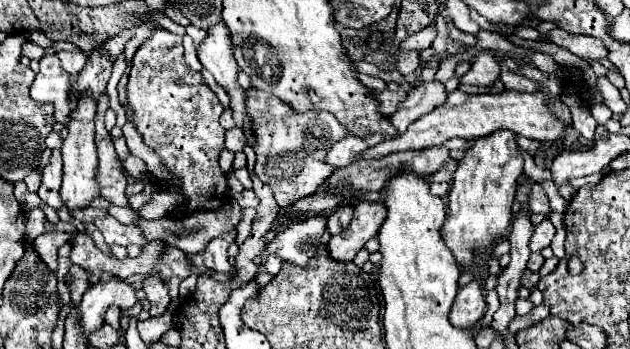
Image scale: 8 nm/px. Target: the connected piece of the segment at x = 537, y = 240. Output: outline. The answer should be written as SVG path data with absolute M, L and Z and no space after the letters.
M545 218L541 224L535 226L533 230L533 236L531 236L531 242L529 242L529 248L531 252L541 252L545 246L551 244L551 238L555 236L555 226L551 224L549 218Z

